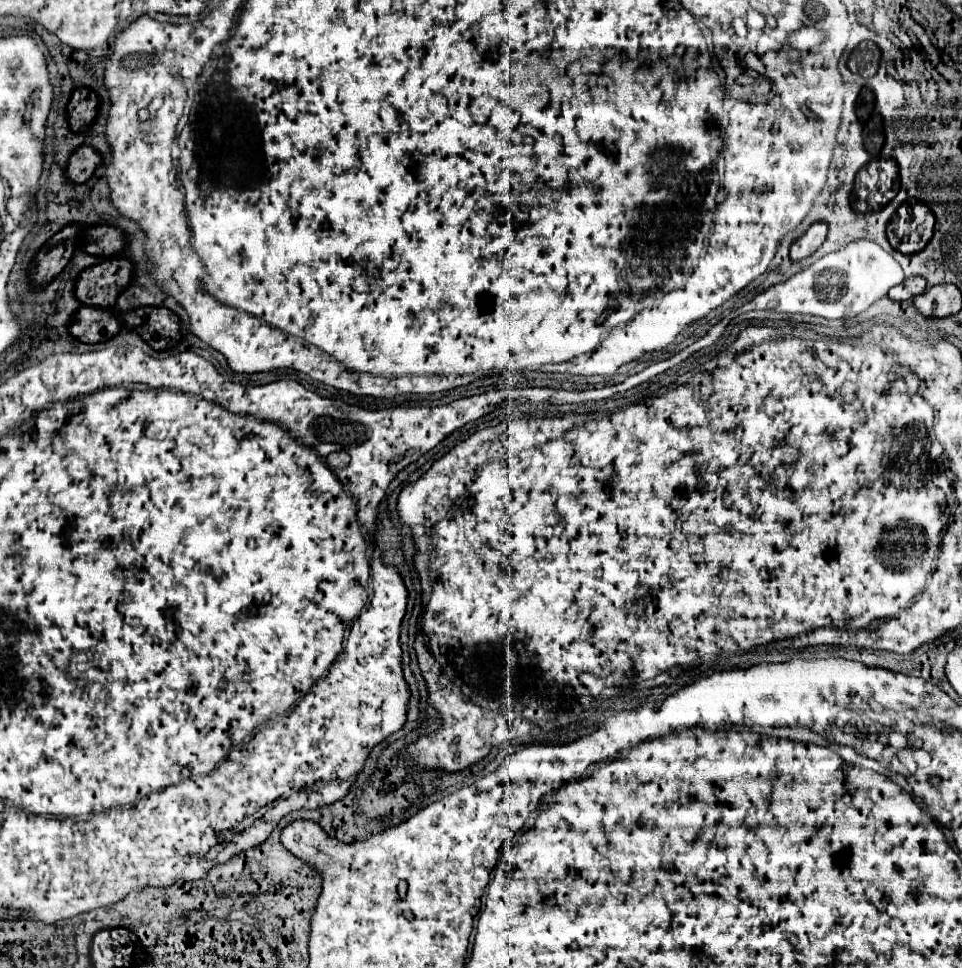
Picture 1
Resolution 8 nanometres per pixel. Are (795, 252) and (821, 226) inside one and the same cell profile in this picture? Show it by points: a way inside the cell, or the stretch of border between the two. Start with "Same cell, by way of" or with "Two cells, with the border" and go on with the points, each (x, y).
Same cell, by way of (799, 253)

